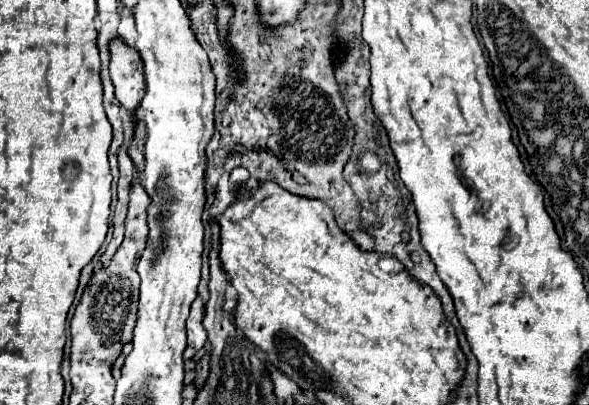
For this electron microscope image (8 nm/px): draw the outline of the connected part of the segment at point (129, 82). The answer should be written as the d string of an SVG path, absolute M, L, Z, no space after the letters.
M113 38L109 42L109 56L109 74L115 86L115 96L129 110L129 114L135 116L135 110L139 108L141 98L145 94L141 56L121 38Z

